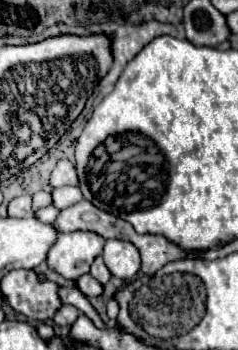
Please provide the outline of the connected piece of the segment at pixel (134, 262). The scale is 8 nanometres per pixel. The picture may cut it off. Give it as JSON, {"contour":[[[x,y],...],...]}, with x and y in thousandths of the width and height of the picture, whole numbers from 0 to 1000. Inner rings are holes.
{"contour":[[[458,683],[441,694],[433,746],[475,791],[500,791],[525,803],[559,797],[592,763],[584,717],[567,711],[567,700],[550,700],[542,689],[500,689],[500,683]]]}

